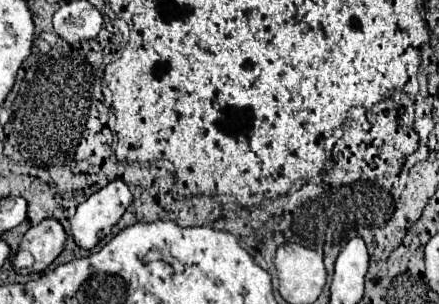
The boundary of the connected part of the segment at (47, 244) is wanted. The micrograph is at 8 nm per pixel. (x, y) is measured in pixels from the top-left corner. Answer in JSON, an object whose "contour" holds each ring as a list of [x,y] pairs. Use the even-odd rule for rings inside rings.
{"contour":[[[43,219],[41,223],[33,225],[25,233],[19,247],[33,255],[35,265],[31,269],[17,269],[17,273],[29,275],[29,273],[45,271],[57,259],[57,255],[63,251],[65,239],[67,239],[67,233],[57,219]]]}

